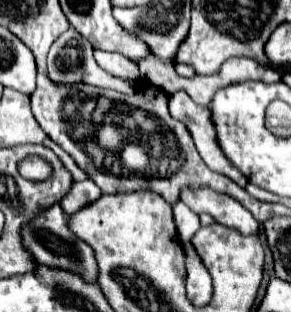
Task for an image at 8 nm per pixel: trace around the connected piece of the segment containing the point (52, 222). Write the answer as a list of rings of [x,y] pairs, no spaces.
[[[54,204],[50,210],[42,212],[28,226],[24,226],[22,228],[22,238],[24,238],[26,248],[34,254],[36,262],[40,262],[44,266],[50,266],[50,268],[58,268],[58,270],[68,270],[72,274],[78,274],[84,282],[96,284],[98,264],[96,264],[96,258],[94,258],[94,250],[68,228],[66,214],[58,204]]]

